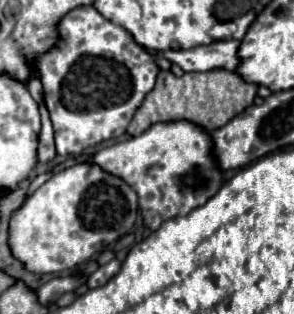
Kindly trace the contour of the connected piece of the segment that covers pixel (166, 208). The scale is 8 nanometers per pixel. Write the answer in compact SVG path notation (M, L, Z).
M185 120L177 124L155 124L135 138L101 148L87 162L125 180L137 192L145 226L151 230L173 216L199 208L223 184L221 168L209 156L209 134Z

